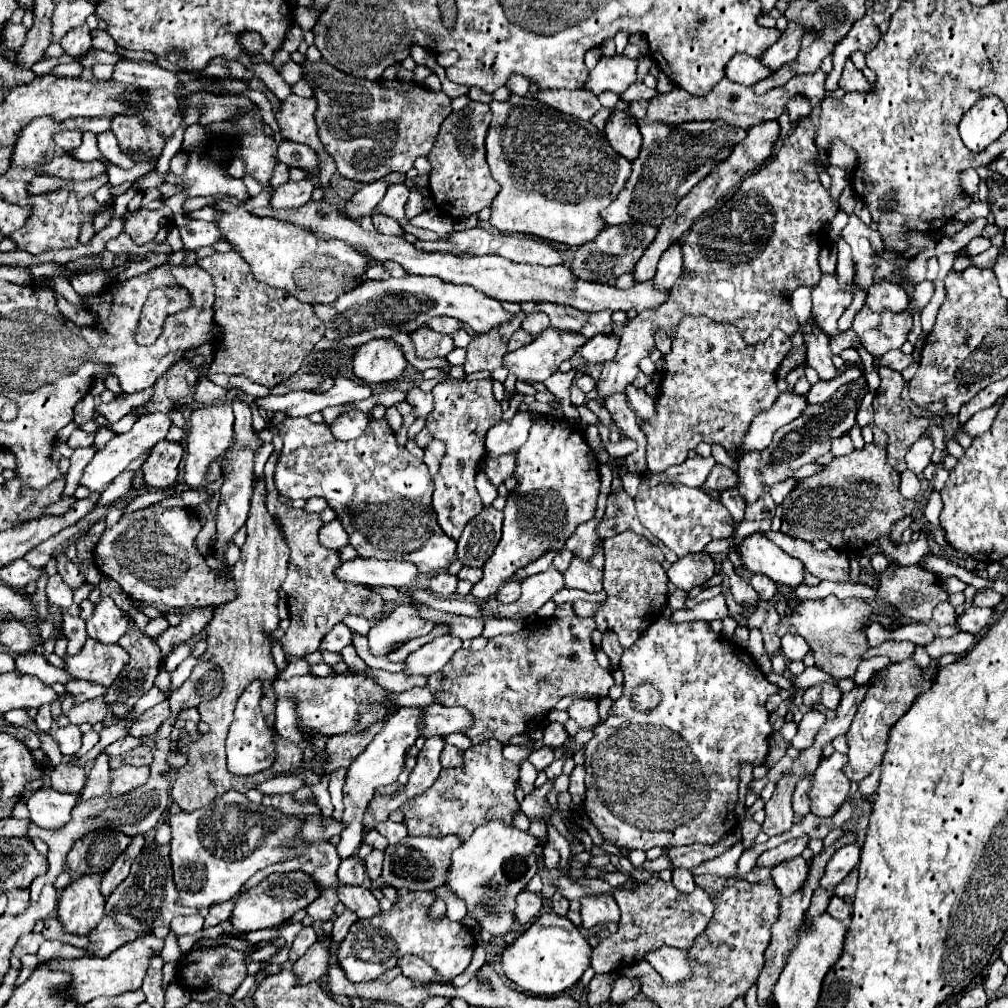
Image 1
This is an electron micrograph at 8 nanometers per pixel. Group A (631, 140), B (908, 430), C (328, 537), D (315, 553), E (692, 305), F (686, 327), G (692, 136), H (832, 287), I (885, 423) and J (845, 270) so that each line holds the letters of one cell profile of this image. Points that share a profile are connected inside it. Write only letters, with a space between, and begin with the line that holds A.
A
B I
C
D
E
F
G
H
J

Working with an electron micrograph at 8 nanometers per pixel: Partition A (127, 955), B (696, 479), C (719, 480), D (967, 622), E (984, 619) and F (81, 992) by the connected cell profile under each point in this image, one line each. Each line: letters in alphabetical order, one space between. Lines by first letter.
A F
B
C
D E

